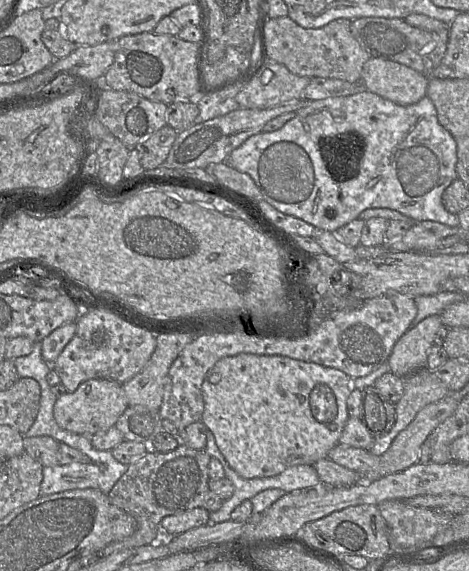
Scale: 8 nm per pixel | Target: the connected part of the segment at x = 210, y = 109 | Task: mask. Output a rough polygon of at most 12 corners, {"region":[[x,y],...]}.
{"region":[[242,83],[196,98],[203,123],[240,108],[236,95]]}

